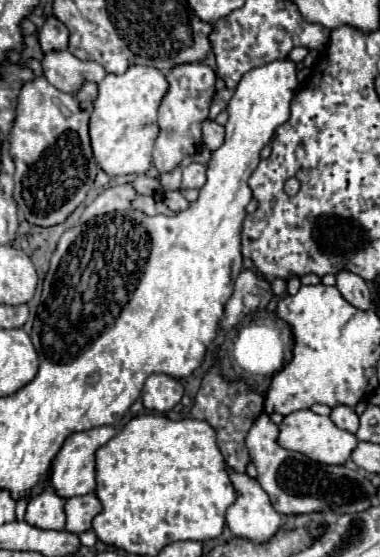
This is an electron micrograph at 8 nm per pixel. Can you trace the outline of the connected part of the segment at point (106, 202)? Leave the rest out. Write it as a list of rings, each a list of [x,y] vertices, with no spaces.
[[[131,183],[105,189],[91,205],[85,207],[81,221],[85,223],[85,221],[89,221],[89,219],[93,219],[97,215],[105,215],[105,213],[111,213],[111,211],[125,211],[125,209],[131,207],[131,201],[137,195],[139,193],[133,189]]]

